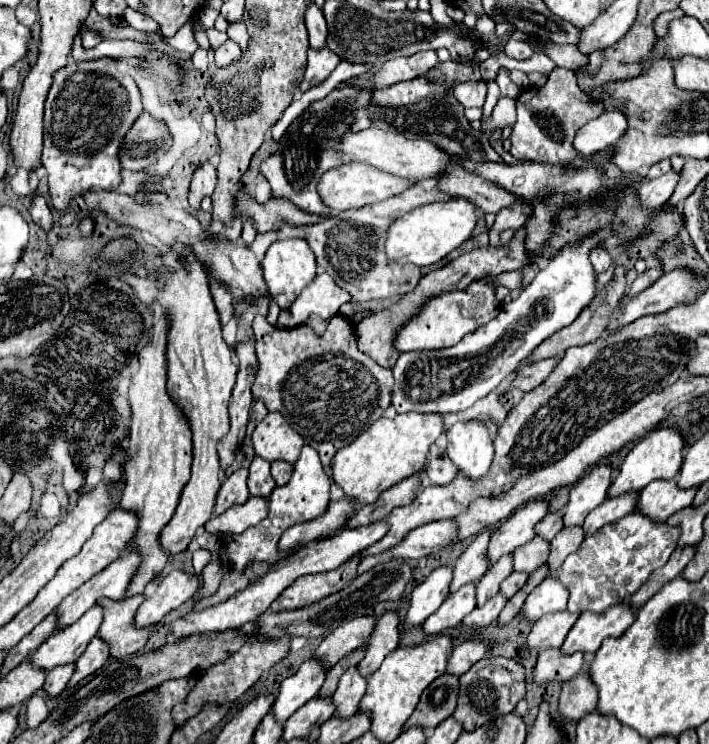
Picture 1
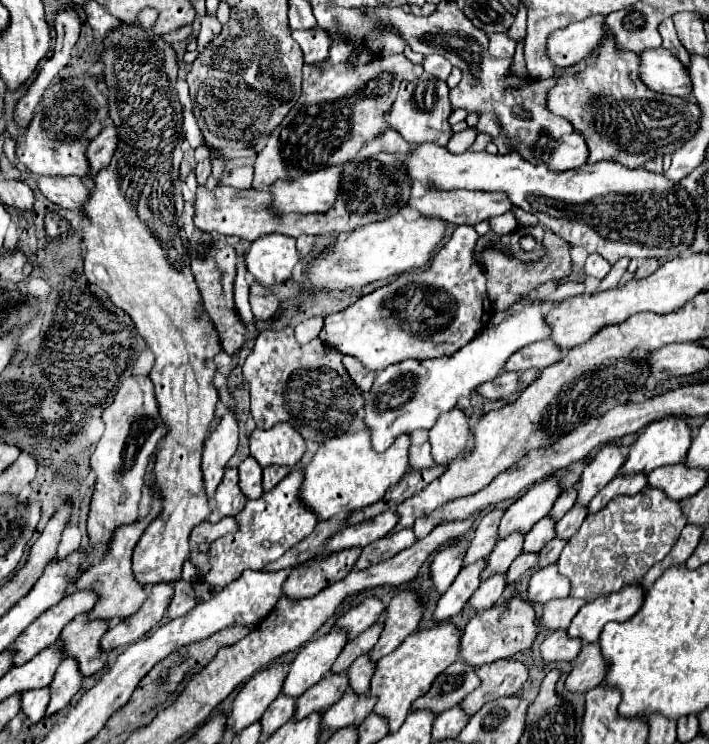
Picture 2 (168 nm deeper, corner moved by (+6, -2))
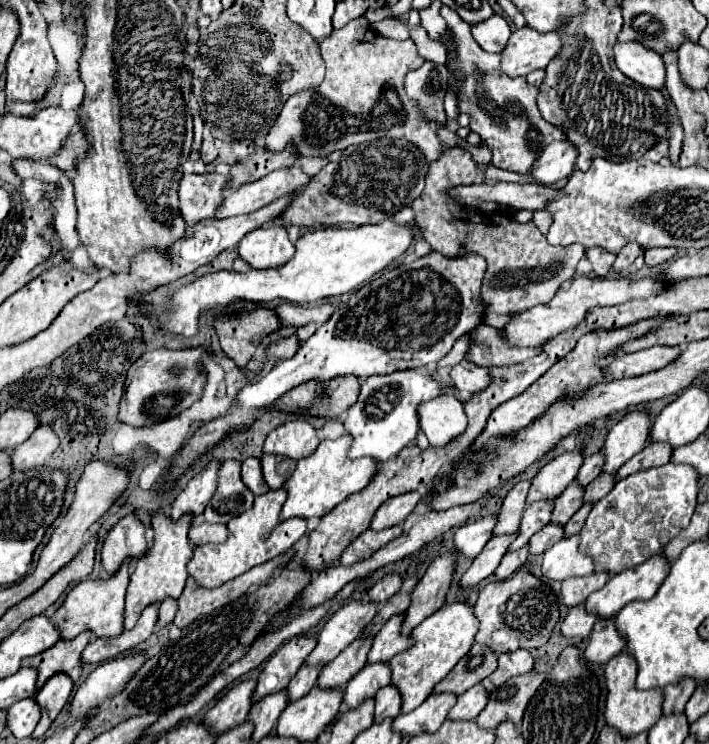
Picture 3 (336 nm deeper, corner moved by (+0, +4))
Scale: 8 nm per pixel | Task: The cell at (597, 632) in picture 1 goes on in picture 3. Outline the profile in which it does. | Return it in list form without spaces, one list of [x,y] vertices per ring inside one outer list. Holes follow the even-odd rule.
[[[659,553],[639,567],[611,577],[607,585],[603,585],[603,589],[587,597],[585,607],[589,613],[599,615],[601,619],[613,617],[631,601],[651,599],[661,587],[661,581],[665,581],[669,569],[671,563],[667,561],[667,557],[663,557],[663,553]]]

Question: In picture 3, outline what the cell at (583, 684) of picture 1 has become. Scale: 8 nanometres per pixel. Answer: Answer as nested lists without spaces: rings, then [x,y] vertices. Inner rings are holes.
[[[611,617],[611,621],[597,621],[585,649],[585,659],[591,663],[607,663],[623,651],[623,647],[623,637],[615,633],[615,617]]]

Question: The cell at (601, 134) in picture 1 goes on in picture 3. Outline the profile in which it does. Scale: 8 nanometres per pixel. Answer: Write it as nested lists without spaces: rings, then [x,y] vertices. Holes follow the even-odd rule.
[[[553,141],[535,159],[535,165],[531,165],[531,177],[537,185],[553,185],[573,173],[575,159],[575,147],[569,141]]]

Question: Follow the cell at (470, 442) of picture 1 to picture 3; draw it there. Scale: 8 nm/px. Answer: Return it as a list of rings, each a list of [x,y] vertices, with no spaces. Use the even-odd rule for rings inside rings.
[[[441,393],[435,401],[425,401],[419,405],[419,427],[431,447],[445,447],[467,427],[461,401],[451,393]]]

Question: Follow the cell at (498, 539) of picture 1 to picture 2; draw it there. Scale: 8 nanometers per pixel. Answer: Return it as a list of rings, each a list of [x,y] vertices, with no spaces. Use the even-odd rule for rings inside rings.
[[[547,477],[535,485],[529,487],[529,491],[519,497],[505,513],[499,525],[499,539],[505,539],[505,535],[511,533],[527,533],[537,521],[541,521],[541,517],[545,517],[553,503],[557,501],[561,489],[559,489],[559,481],[557,477]]]

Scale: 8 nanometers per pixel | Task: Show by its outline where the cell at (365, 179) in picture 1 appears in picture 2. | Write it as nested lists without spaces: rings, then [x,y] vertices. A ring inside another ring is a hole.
[[[325,167],[299,179],[277,181],[271,187],[273,205],[279,213],[325,213],[333,207],[343,187],[343,169]]]

